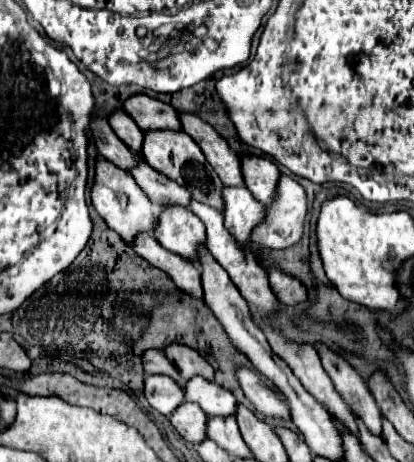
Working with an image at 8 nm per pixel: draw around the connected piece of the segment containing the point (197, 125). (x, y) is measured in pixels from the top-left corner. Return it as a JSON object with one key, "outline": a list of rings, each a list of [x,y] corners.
{"outline":[[[181,112],[179,118],[183,132],[187,132],[201,146],[207,162],[215,168],[221,182],[227,186],[241,186],[243,178],[241,178],[241,164],[237,160],[239,156],[229,148],[225,138],[221,138],[213,130],[213,126],[201,120],[197,114]]]}

